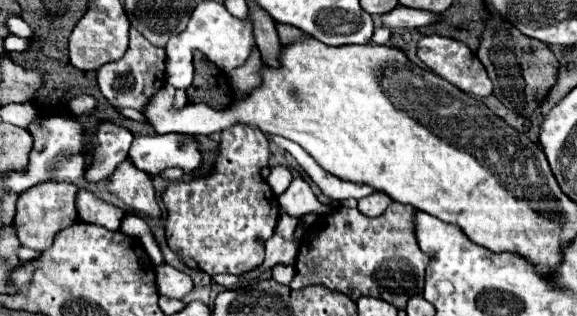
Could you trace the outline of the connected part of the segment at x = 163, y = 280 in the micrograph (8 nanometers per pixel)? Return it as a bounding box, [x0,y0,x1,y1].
[156,264,192,298]

